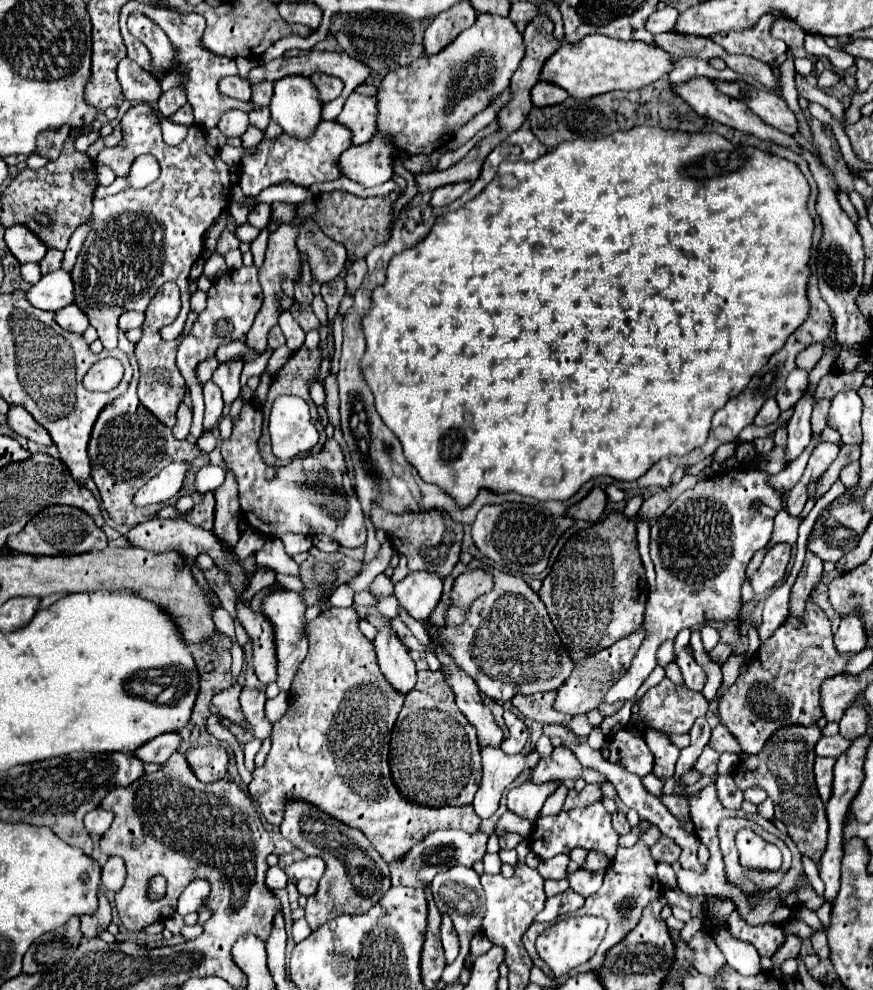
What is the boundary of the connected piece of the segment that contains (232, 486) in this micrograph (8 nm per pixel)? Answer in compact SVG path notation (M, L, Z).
M227 470L225 482L215 490L215 528L213 532L225 540L225 544L235 546L239 540L239 520L241 508L237 500L237 480L231 470Z

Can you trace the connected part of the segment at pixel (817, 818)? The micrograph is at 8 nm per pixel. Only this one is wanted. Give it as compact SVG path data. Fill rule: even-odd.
M815 724L809 728L781 728L781 732L777 732L777 736L769 740L769 744L765 744L761 754L747 756L743 762L737 764L733 772L733 780L741 790L759 786L769 794L775 804L775 816L787 826L789 836L797 844L799 852L811 856L813 860L823 856L827 844L825 804L821 802L813 780L813 748L819 738L821 730Z

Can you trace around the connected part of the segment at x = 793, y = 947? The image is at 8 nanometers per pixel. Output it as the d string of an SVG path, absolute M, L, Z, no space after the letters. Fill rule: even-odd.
M787 934L785 936L785 944L771 958L773 968L779 966L779 964L783 964L783 960L787 960L787 958L795 958L799 954L799 950L801 950L801 938L795 936L795 934Z

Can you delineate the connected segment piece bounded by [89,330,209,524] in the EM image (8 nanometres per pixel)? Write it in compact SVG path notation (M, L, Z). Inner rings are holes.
M119 330L119 348L129 356L131 366L133 366L133 380L127 388L125 394L117 396L111 404L107 404L95 426L93 426L93 434L91 434L91 444L89 444L89 456L91 456L91 478L97 484L101 498L103 498L103 506L109 512L109 518L117 524L141 524L141 520L151 520L155 516L155 512L159 508L163 508L165 504L153 504L153 506L135 506L133 504L133 496L137 494L137 490L147 484L153 476L157 476L165 466L173 464L173 462L187 462L189 464L189 472L185 474L185 482L181 492L171 498L171 504L175 504L175 500L183 494L191 494L193 492L193 476L195 472L209 464L209 454L203 454L195 444L187 442L187 440L175 440L171 434L171 428L163 426L137 398L137 360L135 360L135 344L127 340L125 330Z

